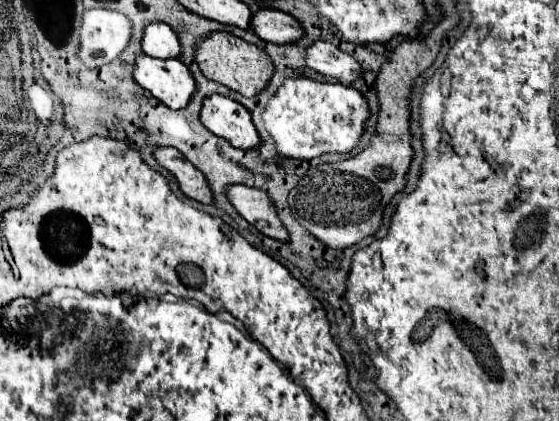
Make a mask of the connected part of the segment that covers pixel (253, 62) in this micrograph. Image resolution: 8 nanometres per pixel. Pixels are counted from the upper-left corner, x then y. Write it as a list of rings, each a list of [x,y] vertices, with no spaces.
[[[212,32],[212,36],[204,36],[204,40],[196,42],[196,64],[200,66],[200,72],[208,80],[216,80],[230,90],[240,92],[242,96],[254,96],[258,94],[270,74],[272,74],[272,60],[266,52],[256,48],[254,44],[244,42],[238,36],[232,36],[228,32]]]

